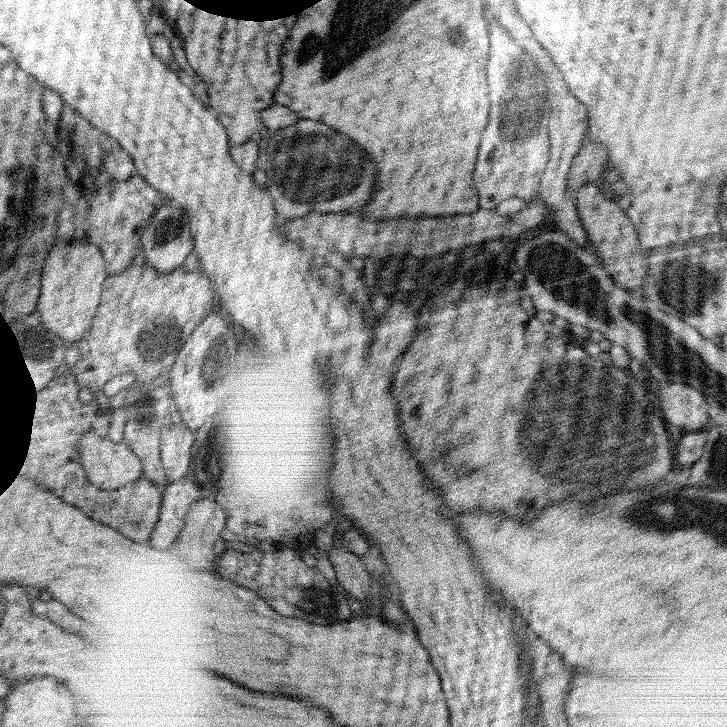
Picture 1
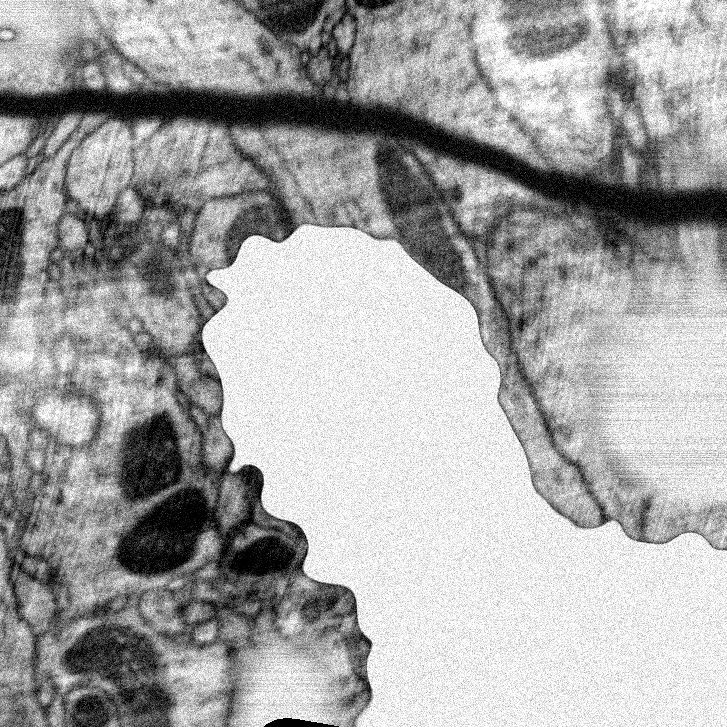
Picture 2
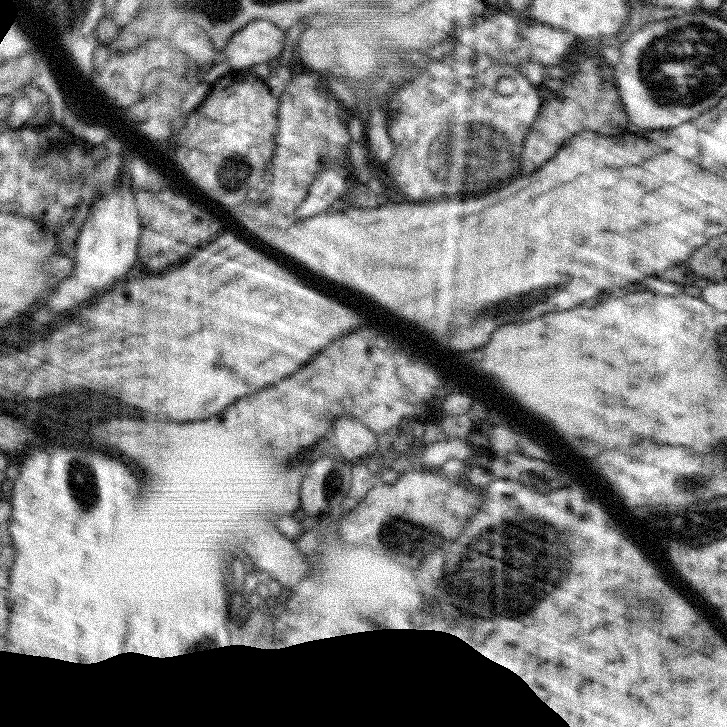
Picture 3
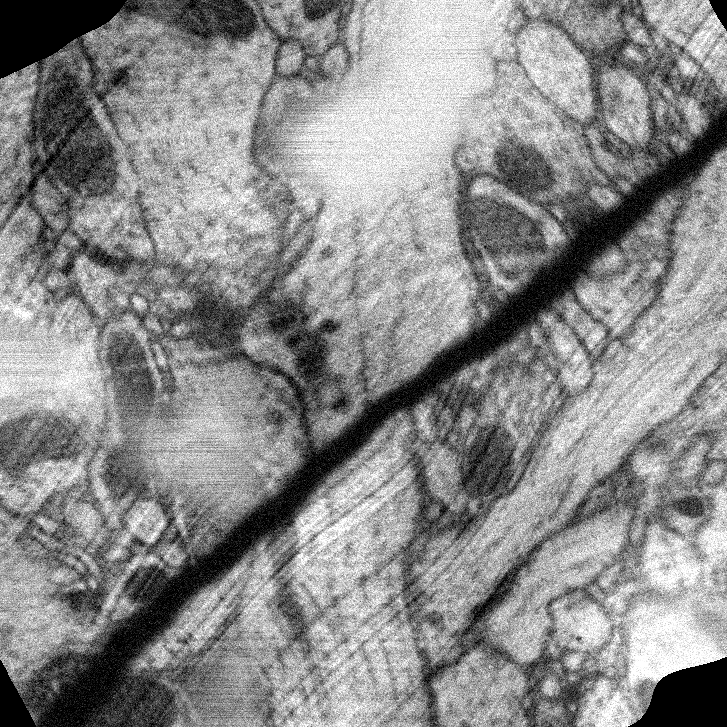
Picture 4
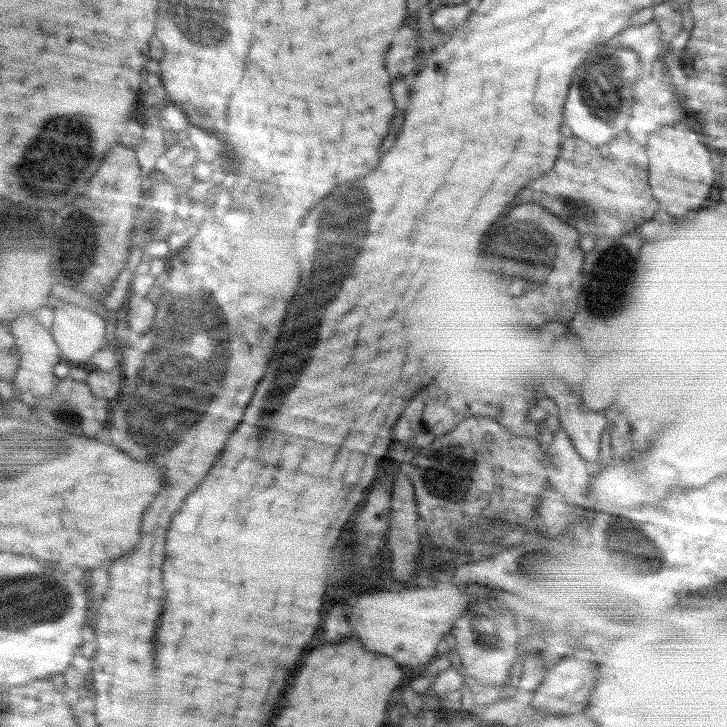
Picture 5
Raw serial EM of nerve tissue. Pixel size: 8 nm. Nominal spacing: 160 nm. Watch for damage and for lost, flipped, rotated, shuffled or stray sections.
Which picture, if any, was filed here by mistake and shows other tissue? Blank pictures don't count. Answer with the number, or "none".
none

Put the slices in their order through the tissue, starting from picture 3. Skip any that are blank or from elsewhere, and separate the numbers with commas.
3, 2, 5, 4, 1

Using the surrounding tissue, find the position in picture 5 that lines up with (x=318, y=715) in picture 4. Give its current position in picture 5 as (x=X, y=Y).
(x=202, y=651)

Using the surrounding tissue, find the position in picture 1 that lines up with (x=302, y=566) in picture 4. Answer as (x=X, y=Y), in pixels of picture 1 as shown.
(x=499, y=641)

